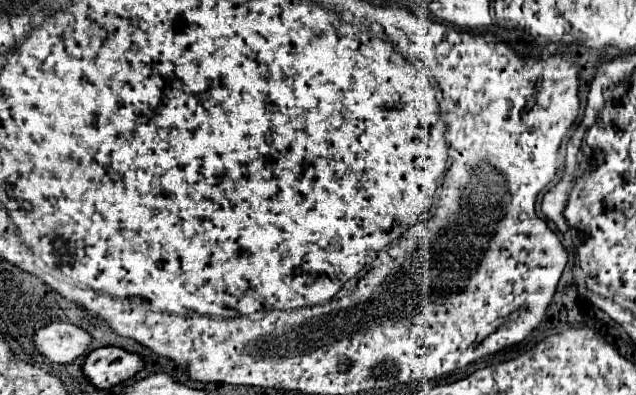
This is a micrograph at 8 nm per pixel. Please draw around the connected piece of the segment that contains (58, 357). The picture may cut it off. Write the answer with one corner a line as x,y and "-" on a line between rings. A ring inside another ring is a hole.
55,321
35,333
37,351
53,363
71,363
83,357
91,345
91,333
79,325

